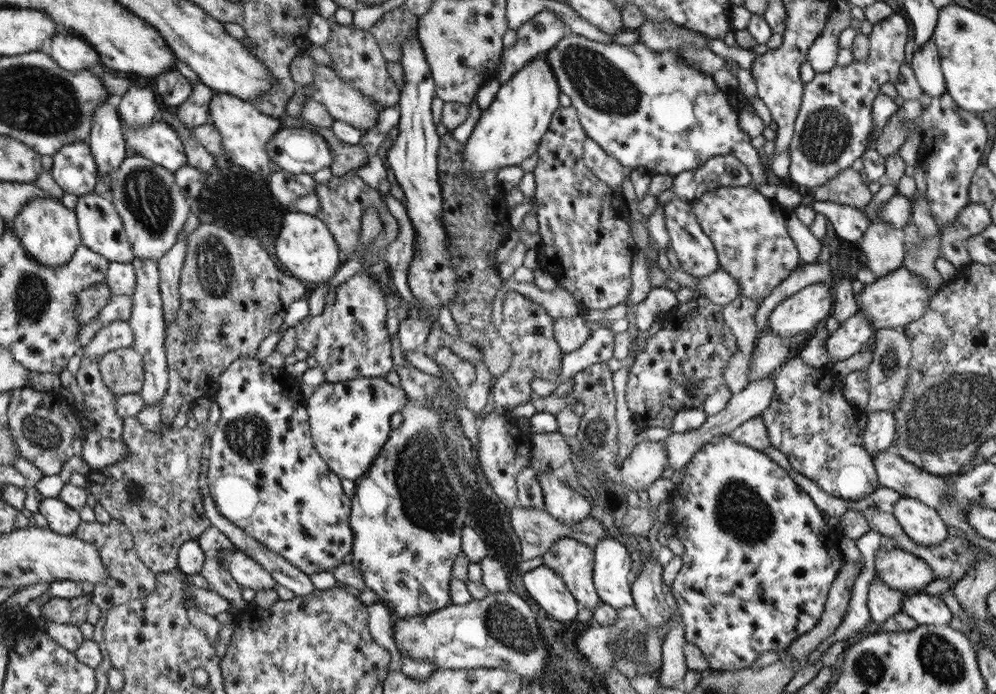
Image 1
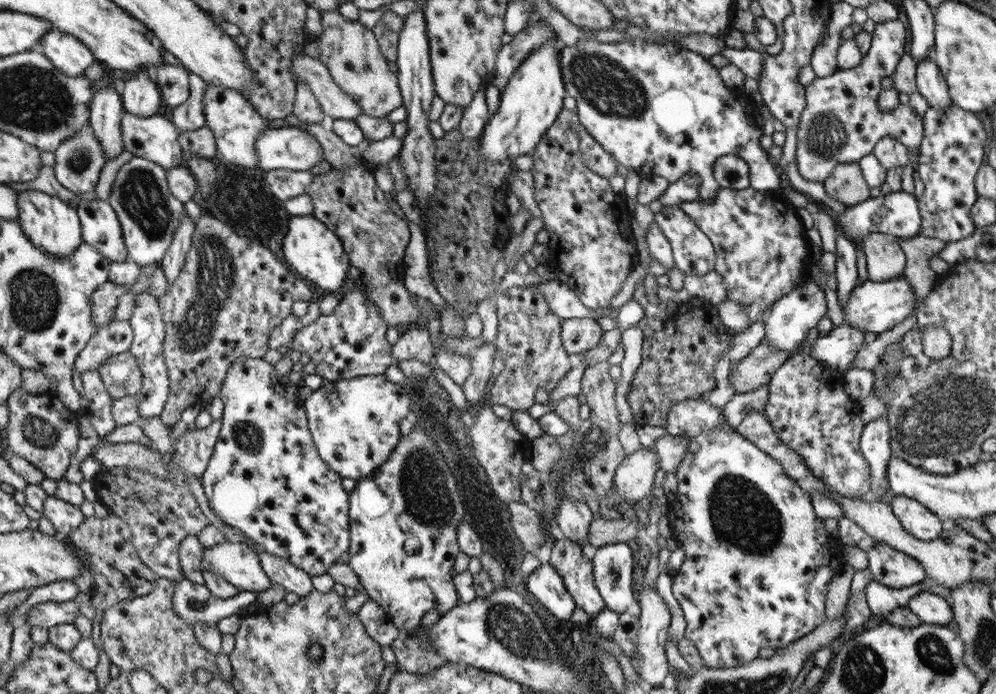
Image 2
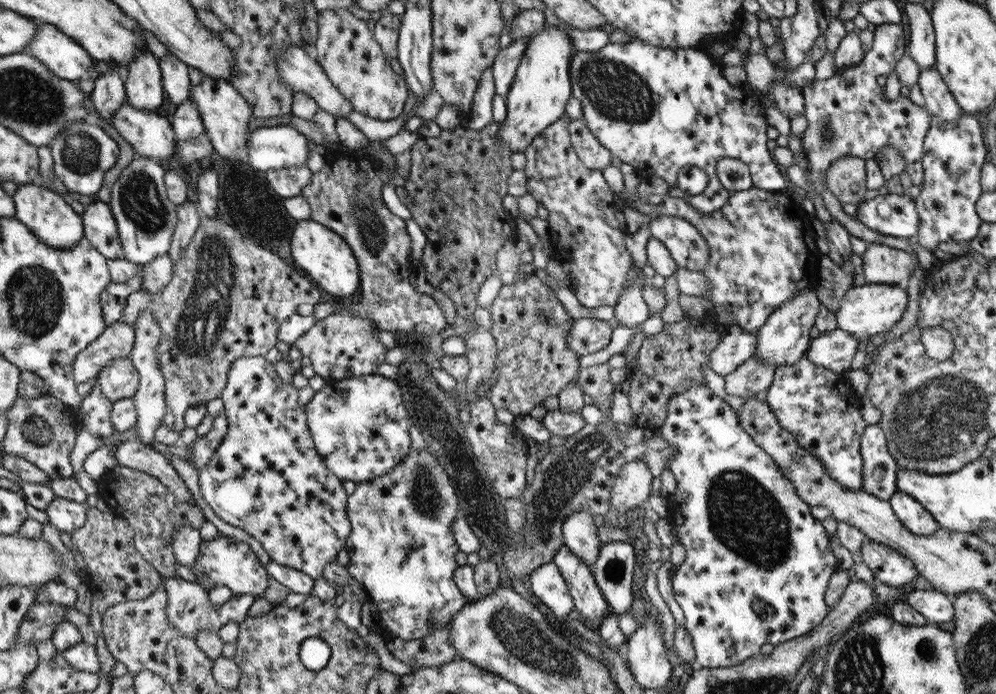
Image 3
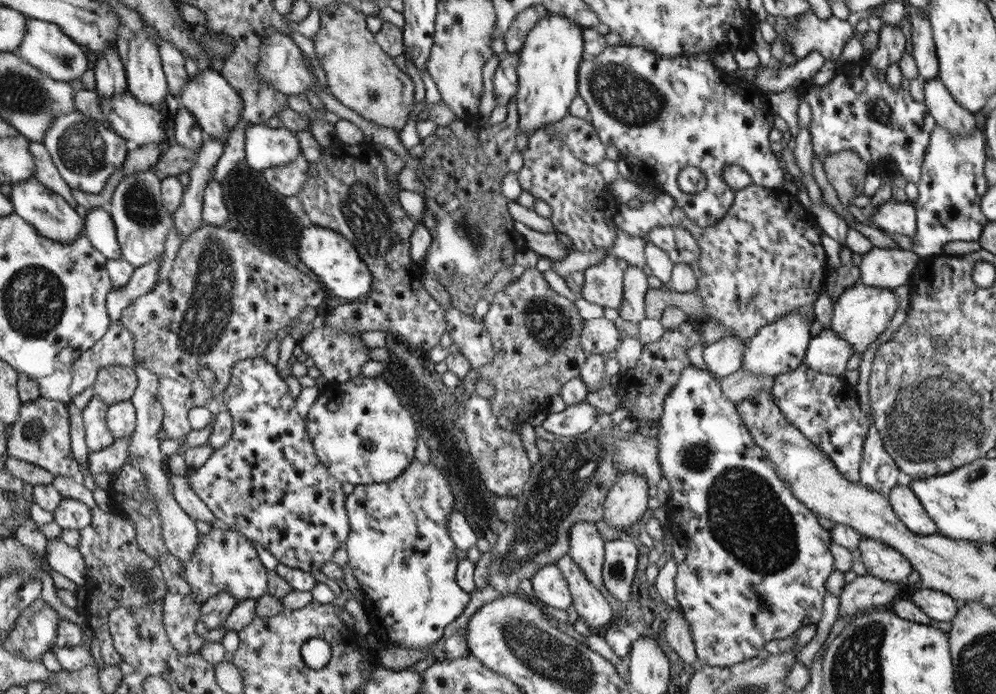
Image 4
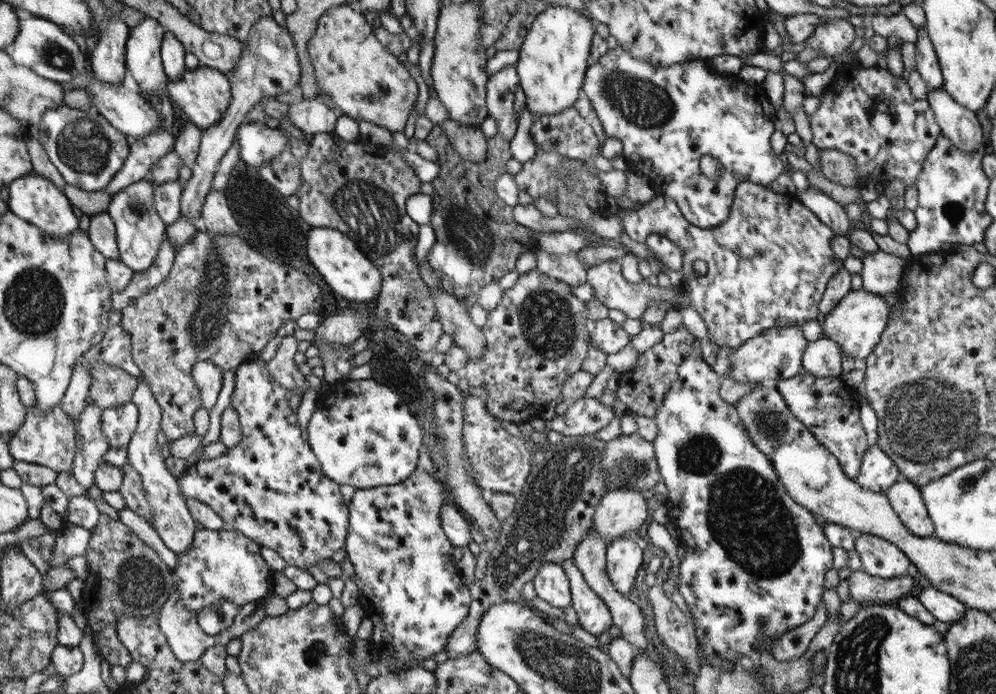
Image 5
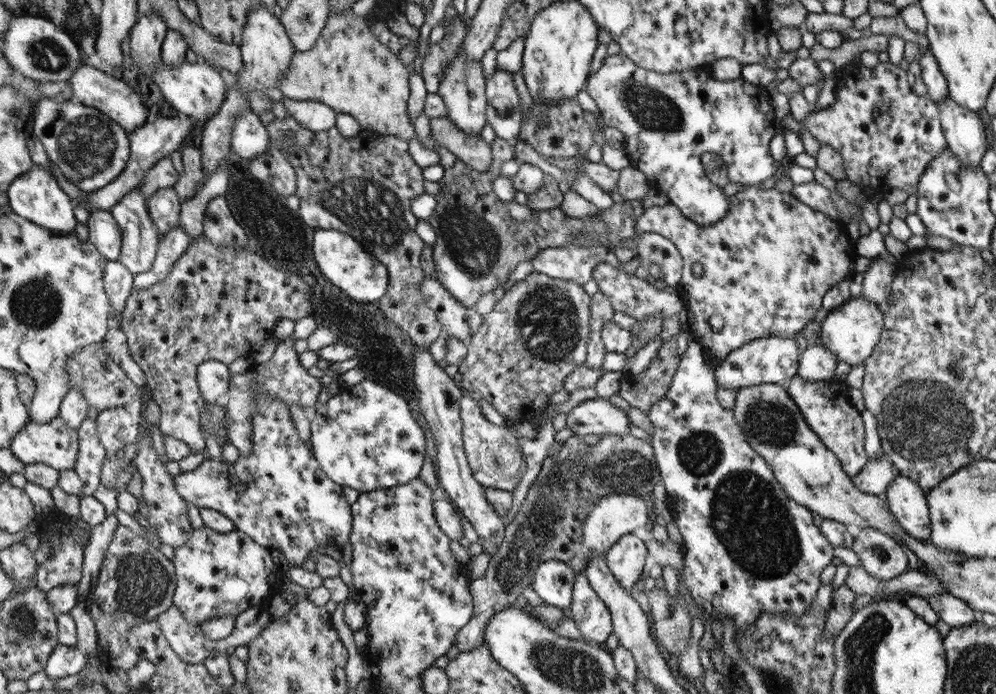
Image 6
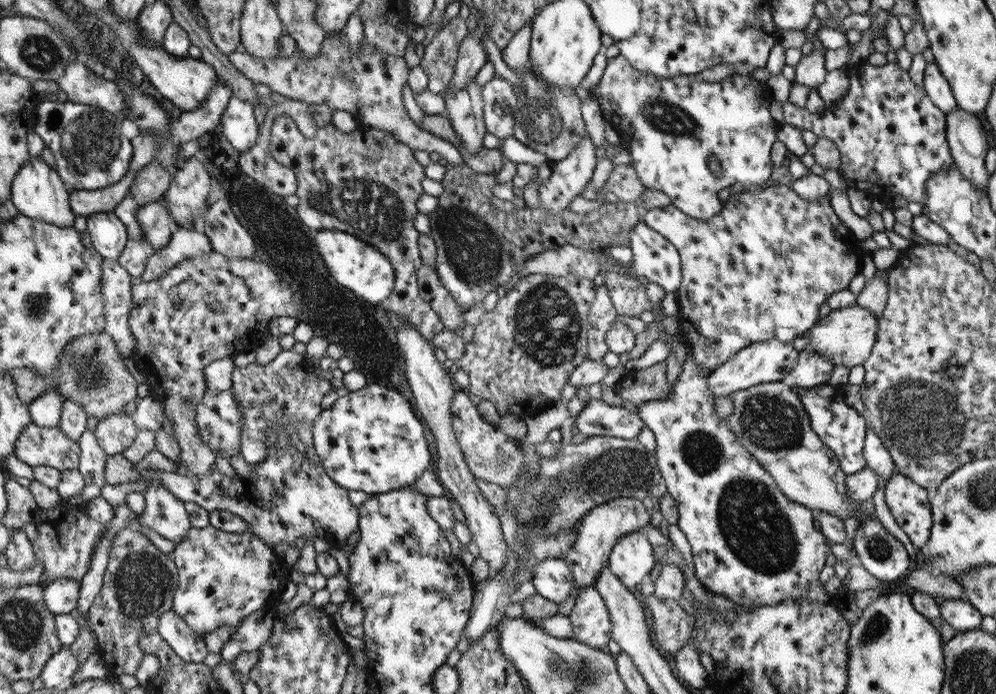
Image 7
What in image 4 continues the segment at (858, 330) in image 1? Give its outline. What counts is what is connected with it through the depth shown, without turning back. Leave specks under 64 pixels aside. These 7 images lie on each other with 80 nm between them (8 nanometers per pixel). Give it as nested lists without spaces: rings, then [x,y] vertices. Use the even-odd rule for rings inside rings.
[[[824,329],[817,337],[812,337],[807,348],[804,364],[812,367],[815,371],[820,371],[831,375],[843,375],[846,372],[848,361],[853,355],[853,350],[846,340],[842,340],[837,333],[830,329]]]

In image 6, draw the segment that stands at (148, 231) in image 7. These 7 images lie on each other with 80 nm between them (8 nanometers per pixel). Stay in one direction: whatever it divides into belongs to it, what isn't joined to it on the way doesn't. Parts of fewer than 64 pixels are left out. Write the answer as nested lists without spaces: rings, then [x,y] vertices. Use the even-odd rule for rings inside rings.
[[[174,187],[162,188],[147,200],[148,216],[154,222],[160,238],[164,238],[166,232],[170,232],[179,226],[181,204]]]

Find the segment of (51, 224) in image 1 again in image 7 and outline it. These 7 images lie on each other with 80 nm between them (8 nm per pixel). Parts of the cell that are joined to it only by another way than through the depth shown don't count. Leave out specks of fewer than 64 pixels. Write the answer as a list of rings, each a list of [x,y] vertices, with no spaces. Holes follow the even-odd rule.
[[[30,157],[30,160],[21,168],[13,182],[12,202],[19,215],[50,223],[58,227],[72,227],[74,211],[70,210],[68,192],[62,184],[61,175],[54,171],[42,157]]]

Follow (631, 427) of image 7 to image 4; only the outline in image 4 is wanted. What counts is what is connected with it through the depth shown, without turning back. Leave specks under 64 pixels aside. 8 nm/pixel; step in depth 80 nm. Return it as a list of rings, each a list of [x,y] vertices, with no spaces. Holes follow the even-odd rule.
[[[585,400],[580,404],[566,407],[561,412],[547,412],[546,419],[542,422],[544,430],[552,432],[555,436],[576,436],[591,429],[596,422],[596,411]]]

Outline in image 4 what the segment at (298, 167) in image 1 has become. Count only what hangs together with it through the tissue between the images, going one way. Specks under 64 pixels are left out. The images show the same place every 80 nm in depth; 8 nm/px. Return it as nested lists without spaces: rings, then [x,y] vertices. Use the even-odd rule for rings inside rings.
[[[279,124],[251,125],[244,131],[245,161],[256,170],[287,164],[302,152],[296,132]]]

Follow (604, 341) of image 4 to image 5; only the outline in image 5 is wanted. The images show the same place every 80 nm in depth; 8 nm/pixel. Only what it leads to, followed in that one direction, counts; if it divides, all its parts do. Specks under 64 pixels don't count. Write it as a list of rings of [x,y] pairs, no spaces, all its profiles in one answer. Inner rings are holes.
[[[603,318],[589,328],[589,345],[600,349],[602,352],[614,354],[631,342],[631,336],[623,330],[623,326],[609,318]]]

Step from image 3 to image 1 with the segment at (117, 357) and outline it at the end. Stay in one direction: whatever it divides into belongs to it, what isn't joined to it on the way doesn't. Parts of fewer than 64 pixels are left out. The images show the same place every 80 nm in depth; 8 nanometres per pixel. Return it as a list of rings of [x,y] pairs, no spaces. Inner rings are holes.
[[[115,321],[102,326],[92,341],[80,350],[82,360],[99,360],[114,349],[128,348],[134,343],[135,336],[128,321]]]

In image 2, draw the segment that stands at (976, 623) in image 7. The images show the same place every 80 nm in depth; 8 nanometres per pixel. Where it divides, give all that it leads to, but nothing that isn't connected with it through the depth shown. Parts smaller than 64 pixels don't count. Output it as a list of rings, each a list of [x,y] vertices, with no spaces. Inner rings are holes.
[[[929,591],[917,593],[907,606],[926,625],[946,625],[954,618],[950,601]]]

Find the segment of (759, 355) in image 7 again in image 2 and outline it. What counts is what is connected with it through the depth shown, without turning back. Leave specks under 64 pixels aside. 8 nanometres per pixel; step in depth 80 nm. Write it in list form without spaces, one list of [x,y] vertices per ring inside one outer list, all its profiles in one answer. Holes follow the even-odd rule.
[[[808,280],[803,286],[796,286],[796,288],[792,289],[786,296],[780,298],[780,300],[777,300],[769,308],[766,318],[764,318],[764,340],[775,349],[786,351],[790,358],[792,354],[796,354],[796,347],[800,347],[804,344],[805,337],[809,330],[816,328],[818,320],[827,314],[827,310],[827,300],[825,299],[824,294],[822,294],[821,288],[817,285],[815,280]]]

